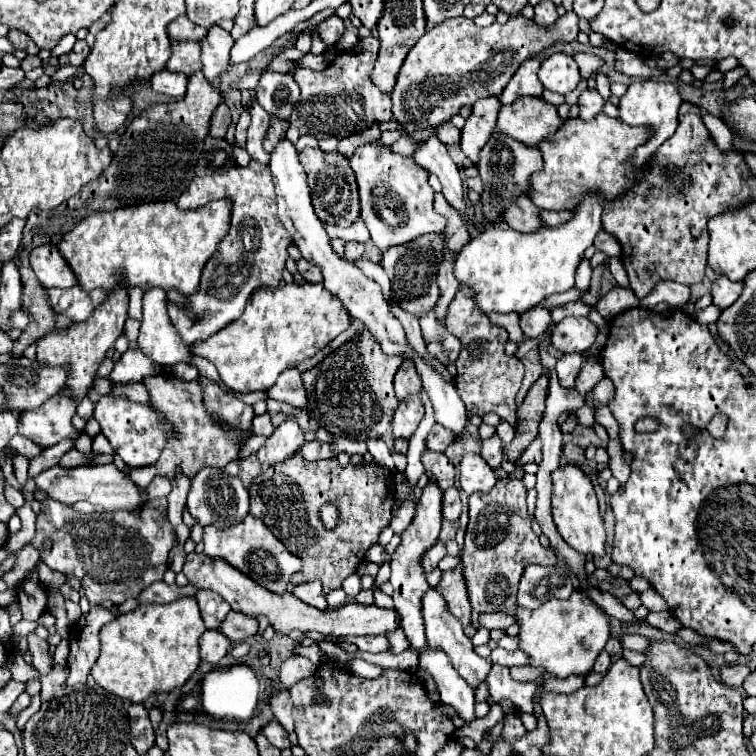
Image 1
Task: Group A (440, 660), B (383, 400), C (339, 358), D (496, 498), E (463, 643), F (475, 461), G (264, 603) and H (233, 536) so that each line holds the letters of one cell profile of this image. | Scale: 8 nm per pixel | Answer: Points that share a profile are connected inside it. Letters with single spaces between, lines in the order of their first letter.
A
B C
D
E
F
G
H

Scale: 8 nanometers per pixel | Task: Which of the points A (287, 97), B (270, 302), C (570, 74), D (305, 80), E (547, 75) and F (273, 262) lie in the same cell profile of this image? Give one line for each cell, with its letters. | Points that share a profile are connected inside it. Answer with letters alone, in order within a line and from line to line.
A
B
C E
D
F

